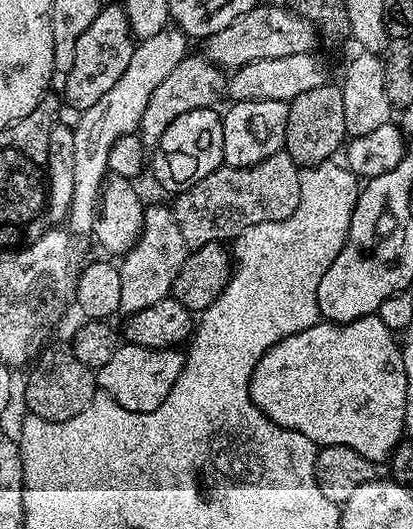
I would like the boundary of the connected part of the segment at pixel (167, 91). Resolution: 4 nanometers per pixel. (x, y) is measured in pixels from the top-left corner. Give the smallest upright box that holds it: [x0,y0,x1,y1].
[138,54,228,150]

